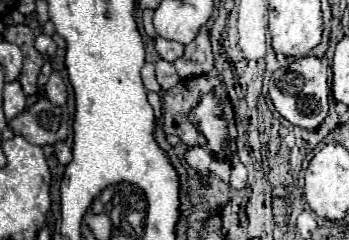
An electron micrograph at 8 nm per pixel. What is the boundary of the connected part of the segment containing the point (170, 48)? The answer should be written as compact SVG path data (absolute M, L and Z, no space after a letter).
M156 38L156 52L160 54L162 60L174 62L178 56L182 56L184 46L180 42L172 42L172 40L166 40L166 38Z

